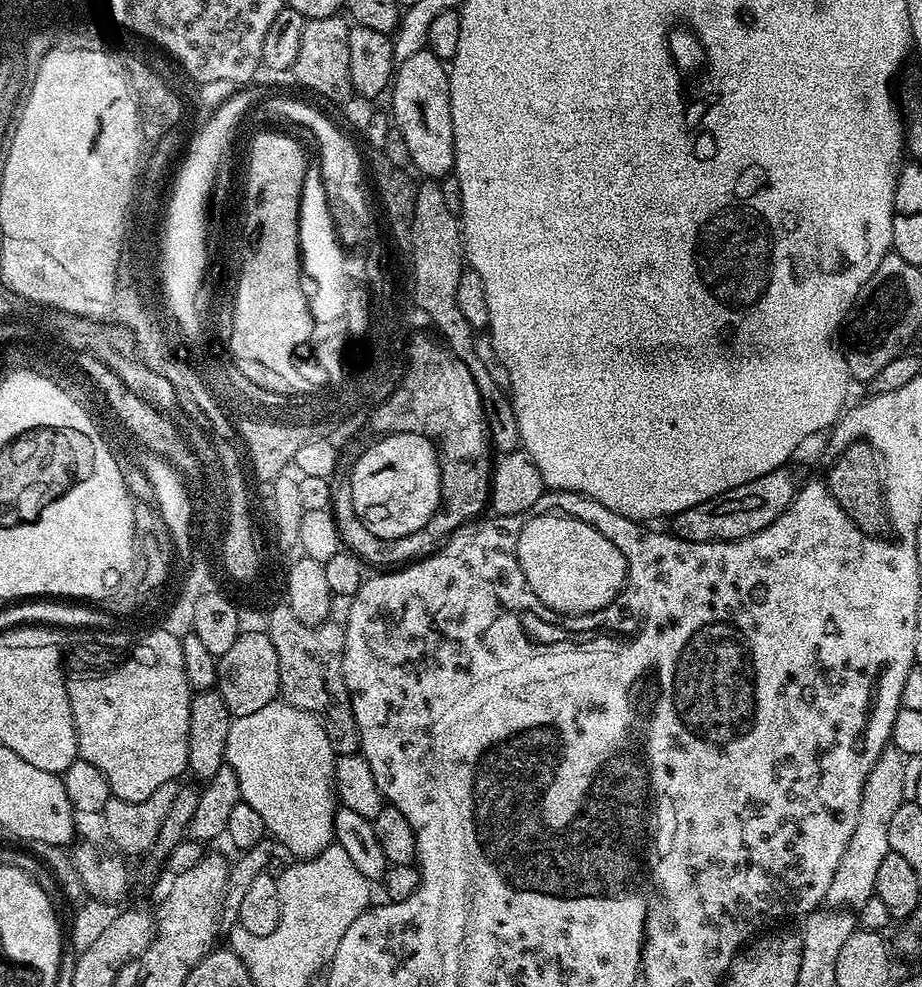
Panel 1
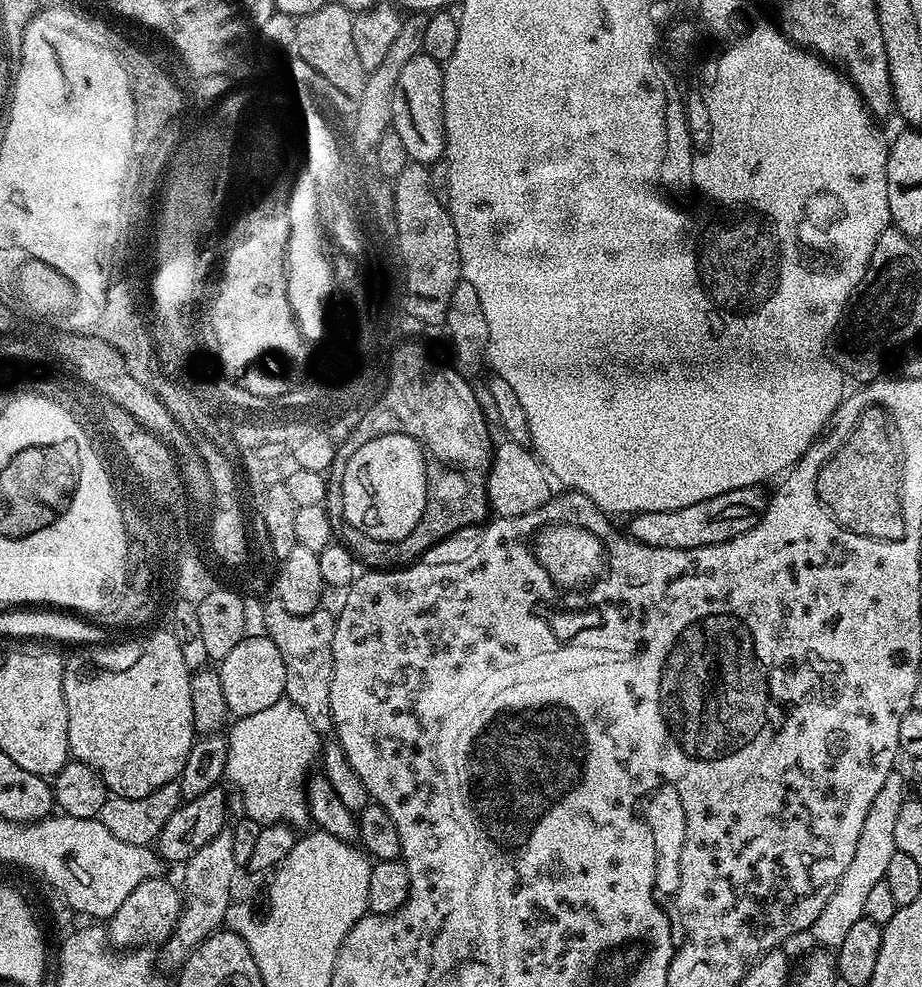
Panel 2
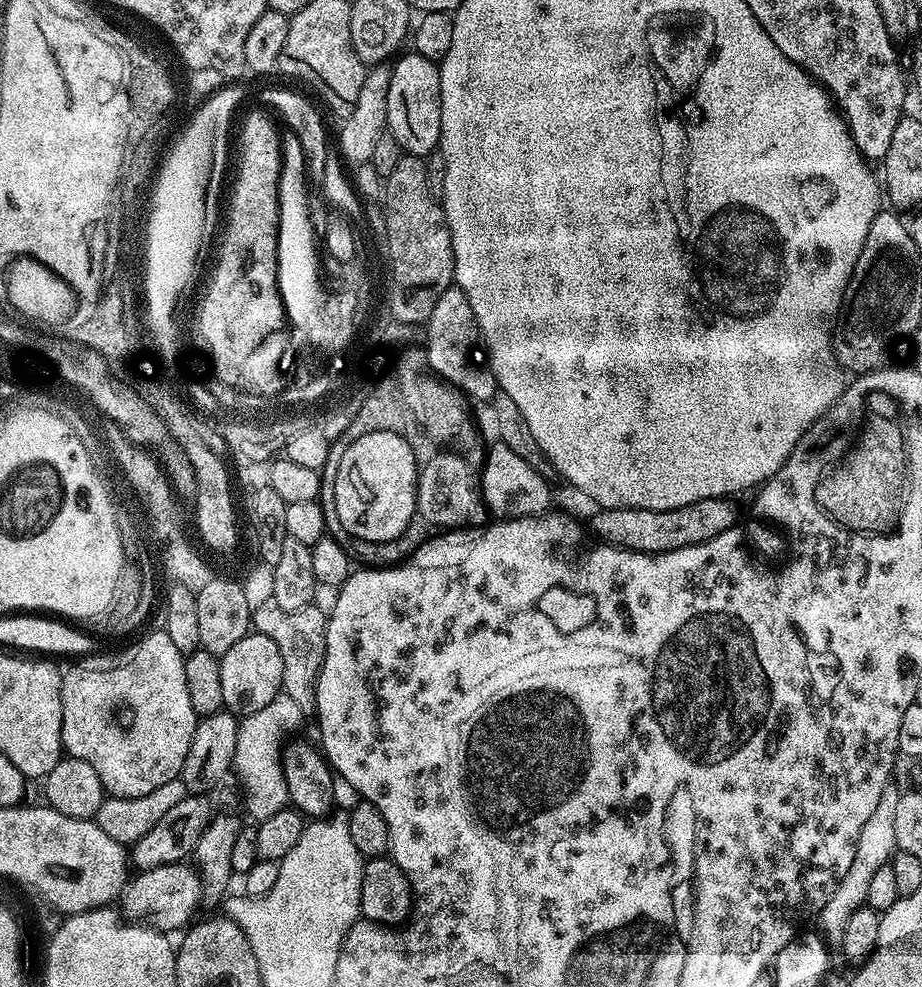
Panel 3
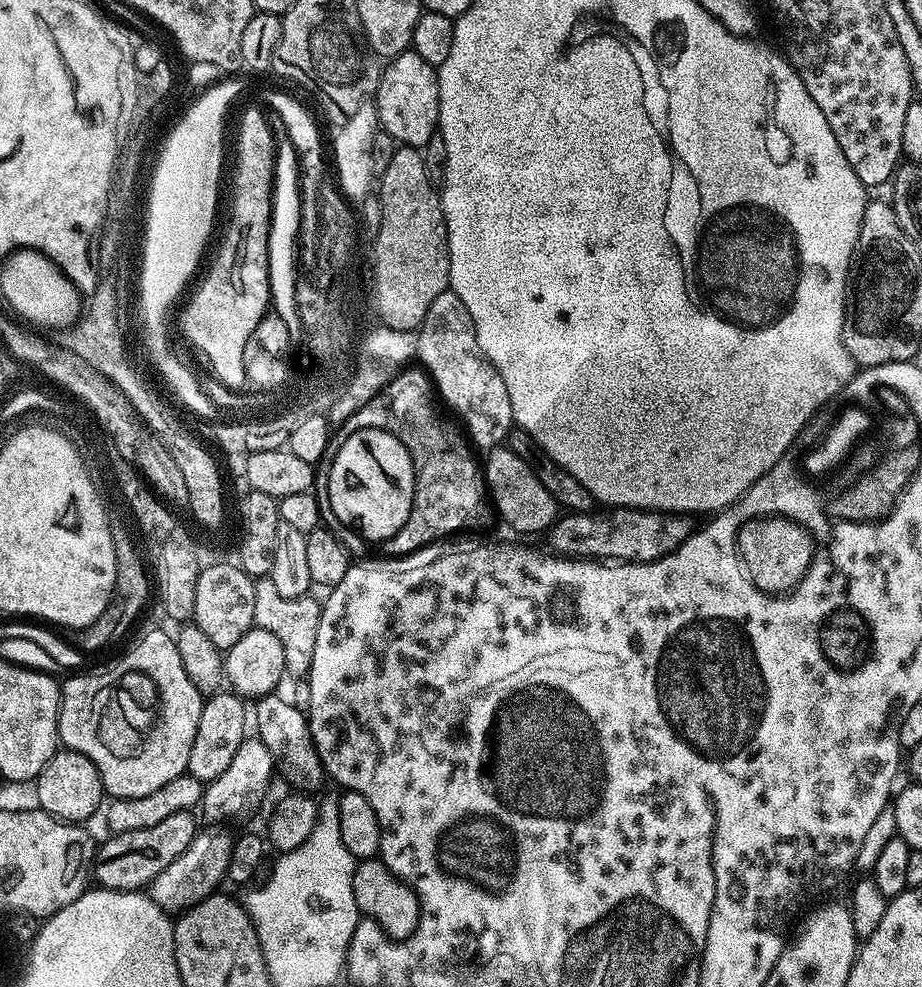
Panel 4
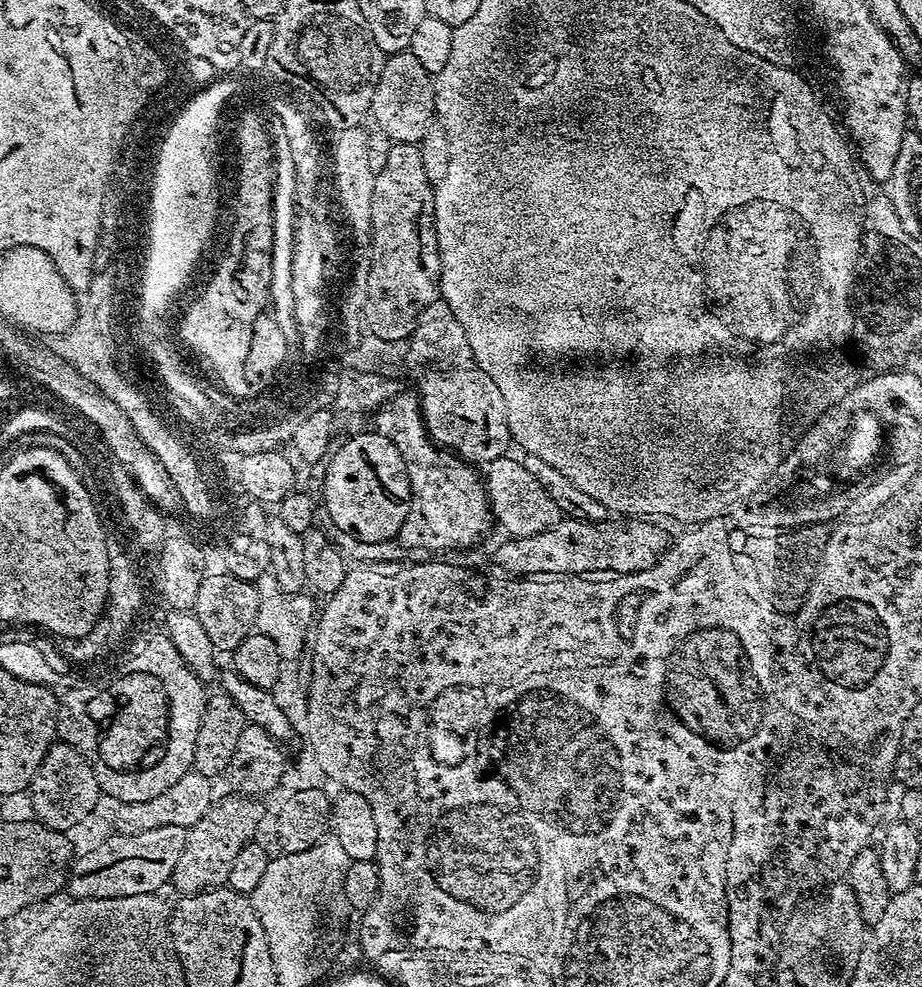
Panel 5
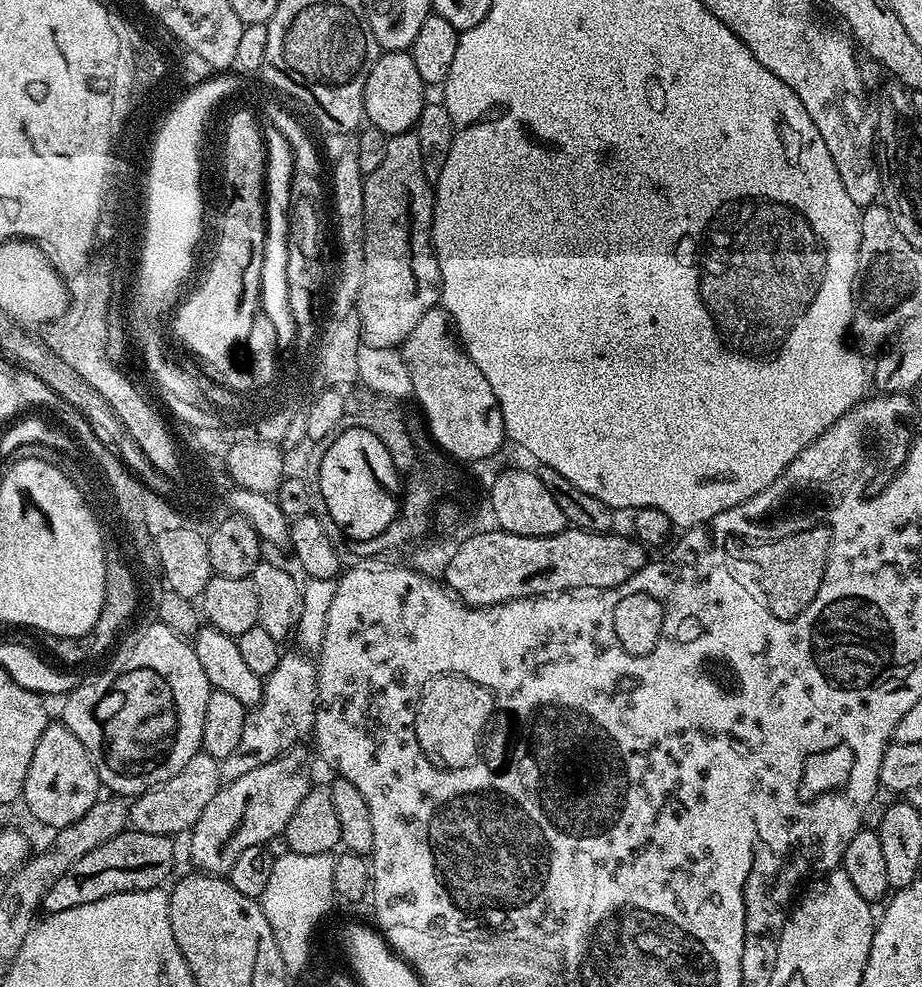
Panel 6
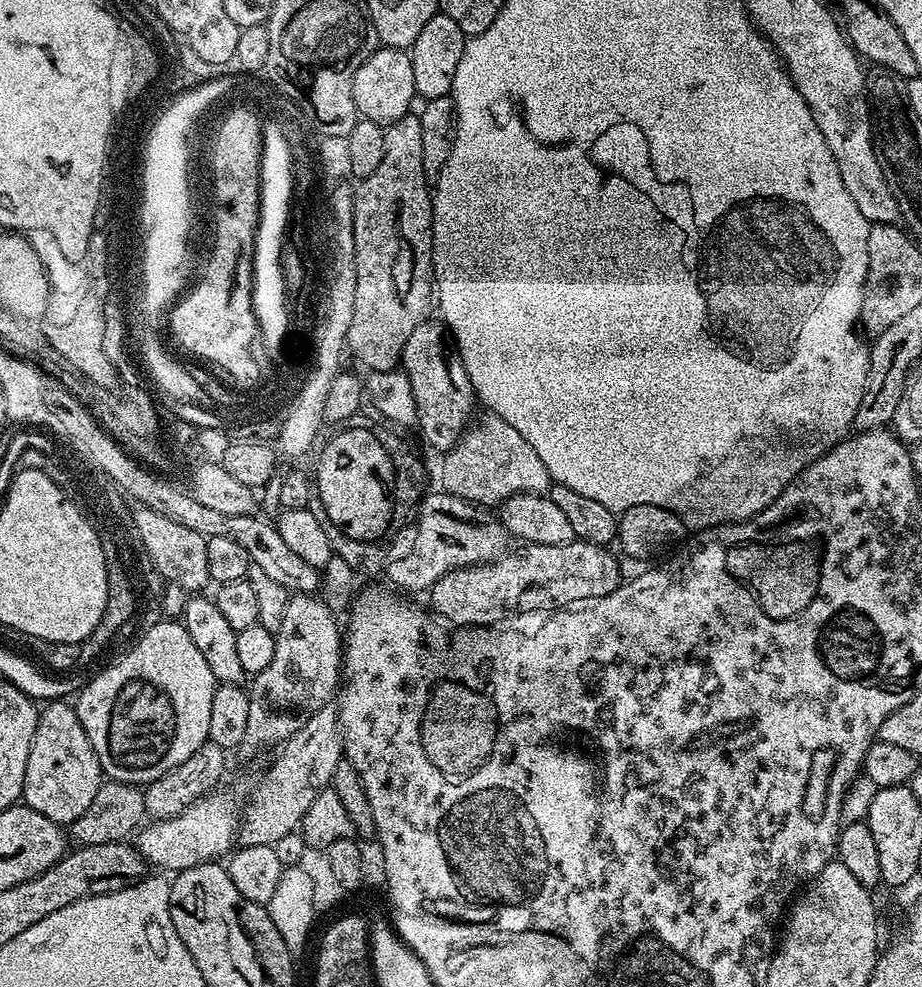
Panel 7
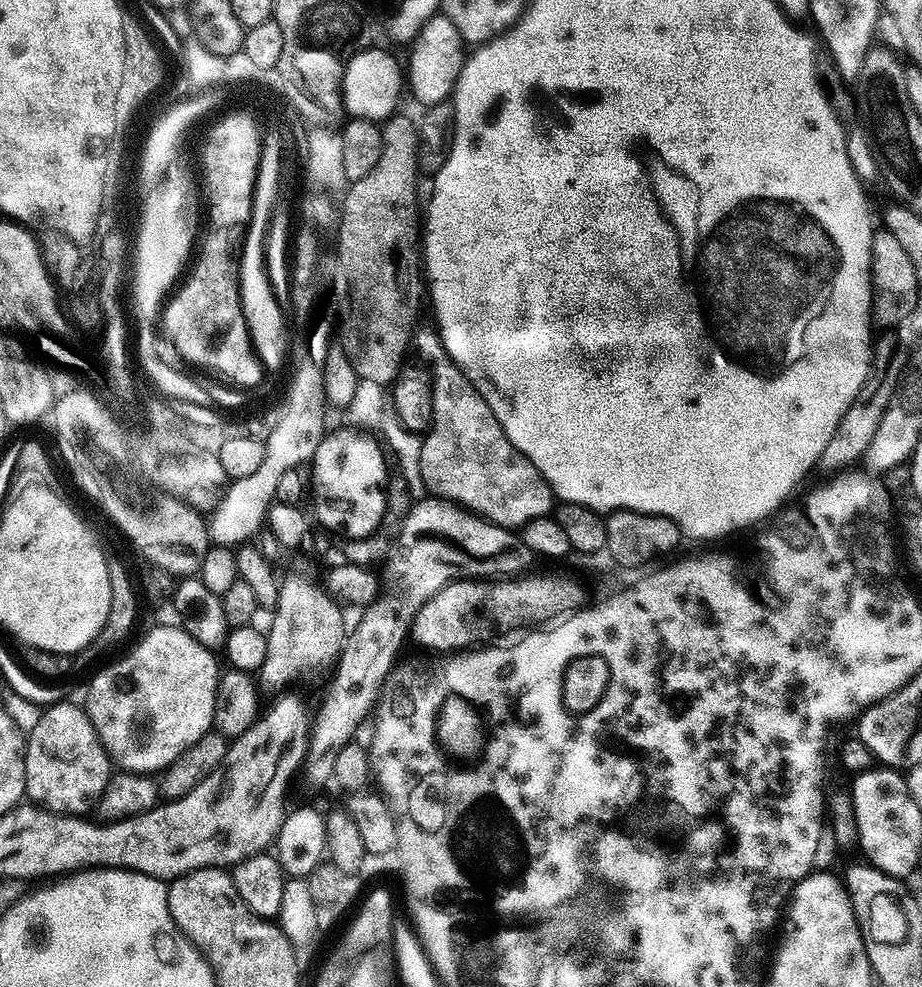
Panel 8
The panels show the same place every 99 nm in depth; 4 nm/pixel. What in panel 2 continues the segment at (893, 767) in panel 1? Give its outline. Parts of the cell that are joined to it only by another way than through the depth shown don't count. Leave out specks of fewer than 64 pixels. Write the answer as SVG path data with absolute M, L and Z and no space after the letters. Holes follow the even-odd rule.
M893 770L882 782L882 790L874 798L870 810L866 810L866 822L862 822L862 834L858 834L858 846L854 846L854 859L850 866L846 866L846 874L838 878L838 886L834 894L830 894L830 902L822 906L822 914L813 922L810 936L817 940L819 947L824 950L835 950L842 946L846 934L854 927L854 922L865 919L865 901L869 891L878 883L884 882L884 875L897 852L894 840L894 825L897 824L898 810L901 810L906 801L904 794L904 780L899 771Z

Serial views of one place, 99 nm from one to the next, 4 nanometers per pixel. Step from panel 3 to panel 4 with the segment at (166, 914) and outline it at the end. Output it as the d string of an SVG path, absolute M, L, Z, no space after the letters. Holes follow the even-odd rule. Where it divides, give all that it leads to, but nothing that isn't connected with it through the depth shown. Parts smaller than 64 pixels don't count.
M212 830L212 833L201 831L194 842L190 842L190 846L186 846L186 850L178 854L178 858L174 858L174 862L170 862L170 866L166 866L158 878L152 880L150 895L159 908L169 914L183 914L207 896L213 895L220 883L225 883L232 840L220 831L224 830Z

